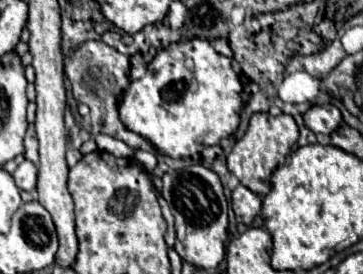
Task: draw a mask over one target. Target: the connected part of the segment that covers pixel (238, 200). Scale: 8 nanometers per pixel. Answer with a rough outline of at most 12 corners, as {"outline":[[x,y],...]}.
{"outline":[[239,185],[231,205],[237,221],[249,227],[261,211],[261,197]]}

